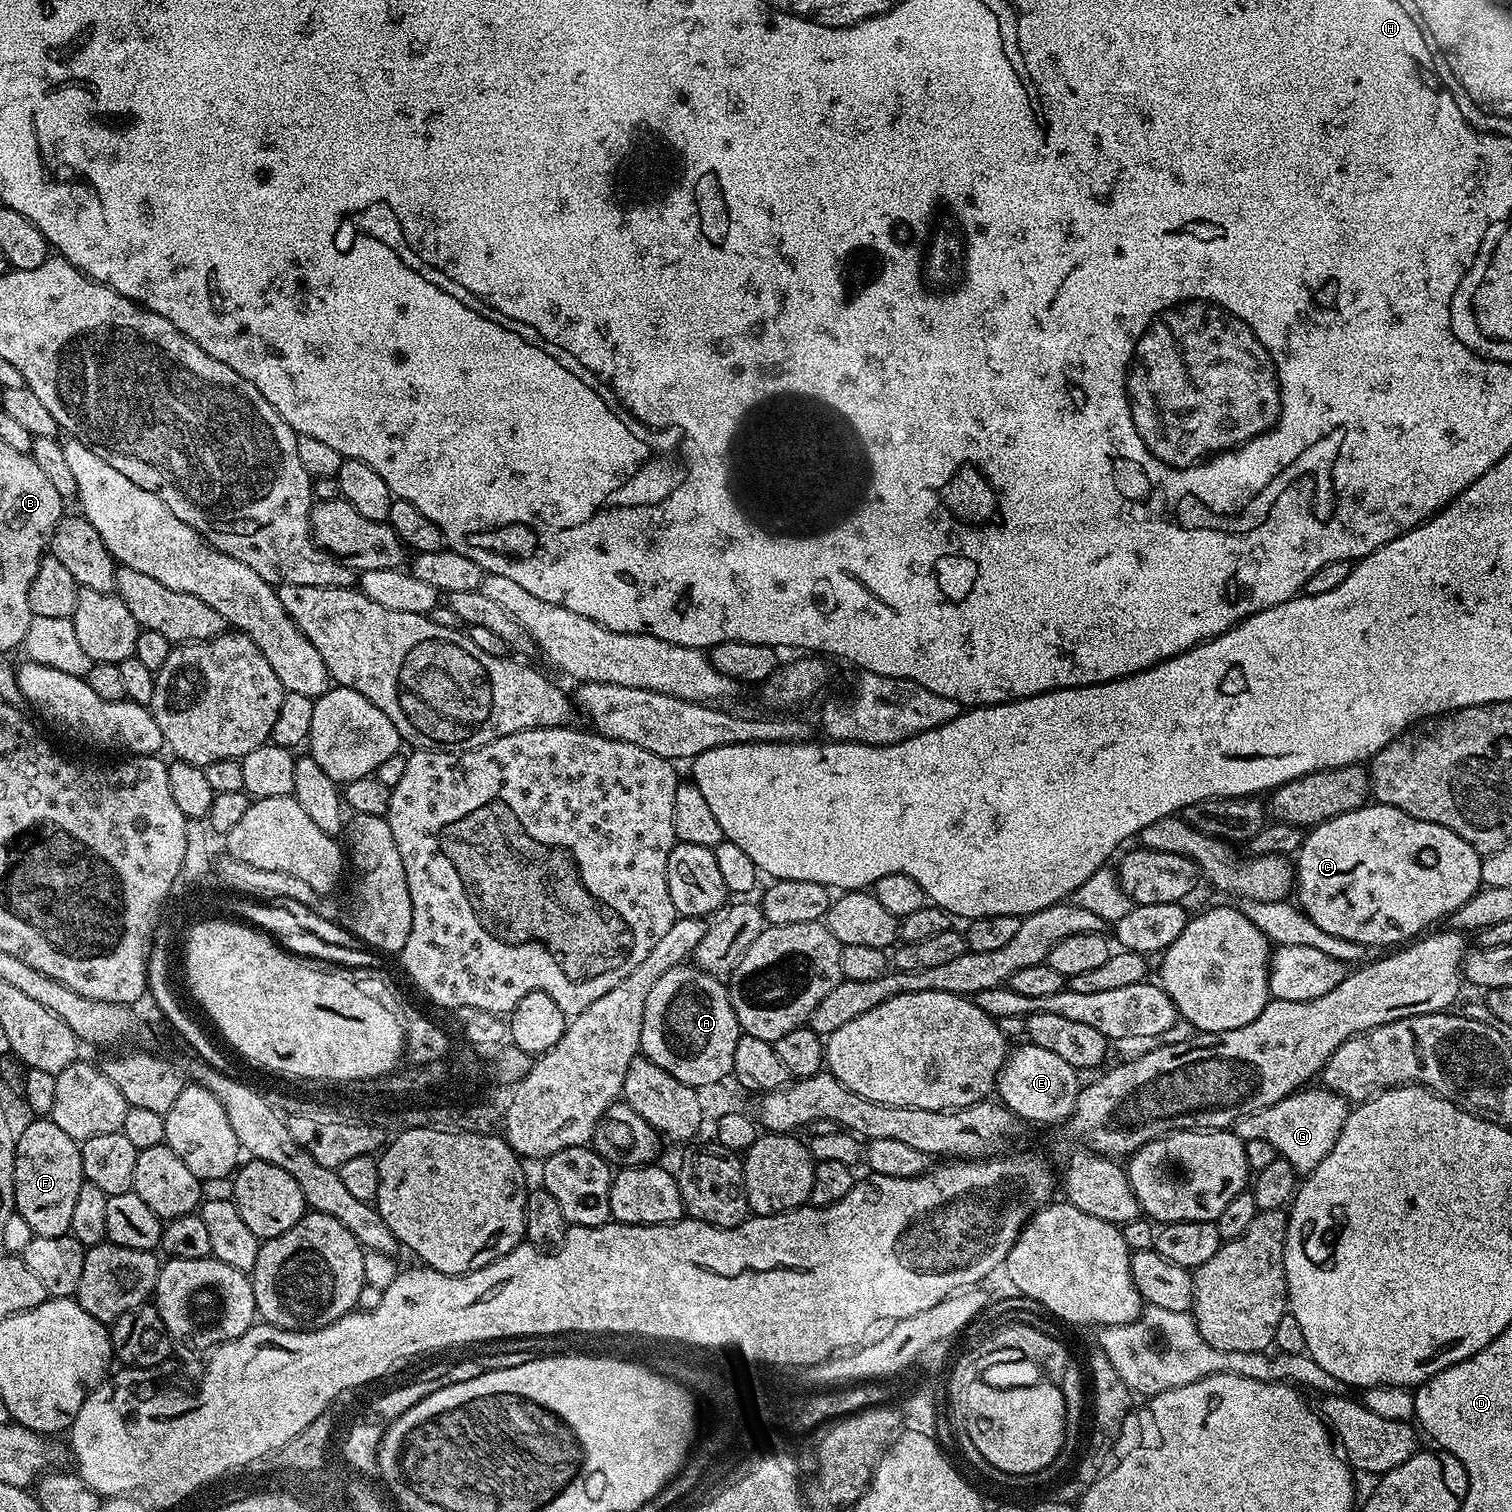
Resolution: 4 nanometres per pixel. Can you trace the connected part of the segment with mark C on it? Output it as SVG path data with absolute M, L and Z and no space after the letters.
M1368 802L1363 807L1350 810L1348 813L1338 814L1337 817L1332 817L1328 821L1322 821L1305 835L1304 845L1300 847L1300 851L1294 860L1296 873L1294 896L1305 915L1314 922L1314 926L1326 930L1326 934L1334 934L1334 938L1346 938L1350 942L1358 942L1369 949L1384 948L1380 950L1388 950L1393 946L1407 945L1413 938L1419 937L1425 930L1431 929L1428 927L1435 920L1440 920L1443 916L1444 919L1451 917L1452 912L1458 910L1458 906L1465 904L1474 893L1480 891L1482 887L1480 883L1481 859L1481 853L1475 852L1470 846L1470 842L1466 842L1462 838L1458 838L1458 834L1446 830L1446 826L1419 820L1394 806Z

